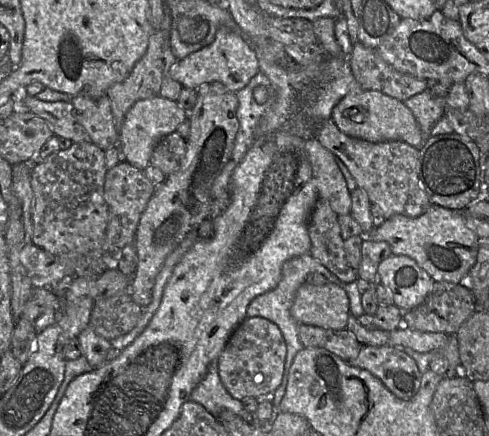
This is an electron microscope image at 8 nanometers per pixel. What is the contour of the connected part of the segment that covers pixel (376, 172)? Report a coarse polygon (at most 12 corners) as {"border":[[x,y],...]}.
{"border":[[332,119],[315,136],[386,219],[431,205],[419,148],[369,142]]}

